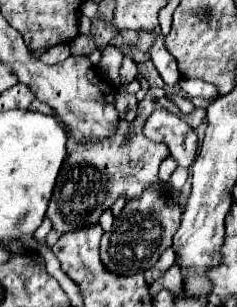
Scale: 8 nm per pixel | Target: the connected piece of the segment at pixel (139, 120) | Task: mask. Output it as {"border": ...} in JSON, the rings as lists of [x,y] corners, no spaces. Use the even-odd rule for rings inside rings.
{"border":[[[152,87],[146,97],[138,103],[138,115],[132,123],[120,121],[118,131],[112,137],[106,137],[102,141],[90,141],[90,143],[76,143],[68,133],[68,159],[64,161],[54,195],[48,205],[48,217],[52,221],[52,227],[58,233],[68,233],[70,229],[78,229],[78,225],[92,225],[98,221],[100,213],[120,197],[126,195],[126,199],[138,197],[142,189],[158,181],[158,165],[162,159],[170,155],[168,145],[148,141],[142,135],[144,119],[158,107],[166,107],[168,111],[180,115],[188,125],[194,129],[200,127],[206,119],[206,109],[194,109],[190,115],[180,113],[180,109],[168,99],[168,93],[162,87]]]}

